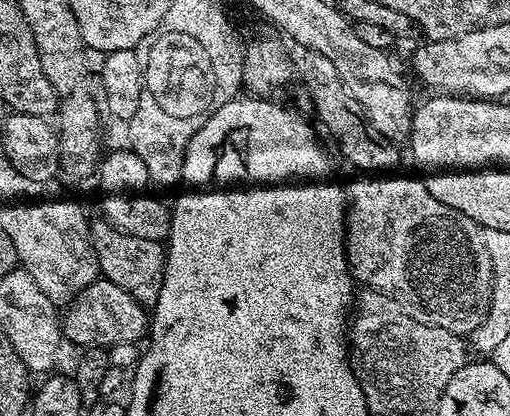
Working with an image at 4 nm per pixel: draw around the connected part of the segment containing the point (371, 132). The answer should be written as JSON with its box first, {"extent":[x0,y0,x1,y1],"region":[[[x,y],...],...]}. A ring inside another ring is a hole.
{"extent":[290,43,399,173],"region":[[[300,43],[294,44],[290,48],[290,57],[294,78],[303,82],[303,87],[307,90],[309,98],[315,102],[315,111],[319,114],[321,122],[327,126],[329,134],[335,138],[335,143],[339,146],[339,151],[355,167],[360,167],[363,173],[387,173],[399,163],[399,151],[394,142],[386,139],[373,125],[367,122],[360,114],[357,101],[345,89],[341,77],[337,74],[337,68],[333,66],[333,61],[317,49],[309,49]]]}

